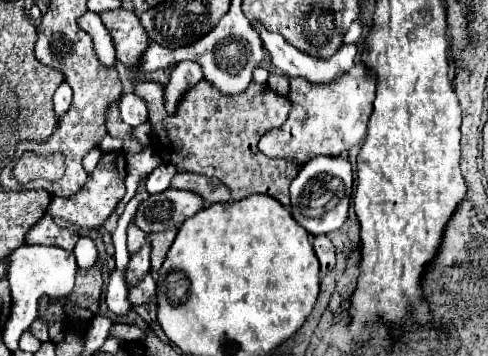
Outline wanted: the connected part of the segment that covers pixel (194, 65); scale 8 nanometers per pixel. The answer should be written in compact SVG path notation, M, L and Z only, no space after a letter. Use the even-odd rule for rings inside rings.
M180 62L174 68L170 82L166 86L166 110L168 110L168 114L172 114L176 110L176 104L182 98L182 94L200 80L202 80L202 66L198 66L198 62Z

